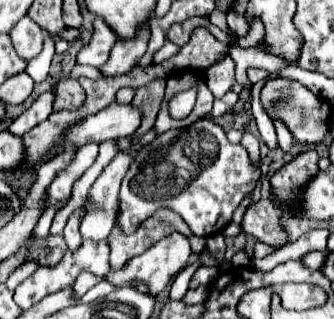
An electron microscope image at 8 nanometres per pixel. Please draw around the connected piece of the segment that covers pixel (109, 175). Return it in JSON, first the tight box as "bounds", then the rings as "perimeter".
{"bounds":[80,153,132,239],"perimeter":[[[116,153],[110,165],[102,171],[90,191],[90,209],[82,219],[80,233],[86,239],[106,239],[114,227],[114,217],[118,209],[118,189],[132,165],[132,153]]]}

